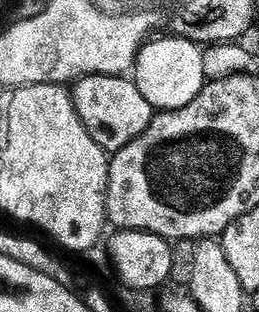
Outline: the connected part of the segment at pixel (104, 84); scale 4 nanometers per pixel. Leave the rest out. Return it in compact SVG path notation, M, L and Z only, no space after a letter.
M90 75L84 79L75 80L70 88L71 100L85 125L85 129L101 145L101 149L114 153L125 149L133 142L156 117L155 108L141 97L141 89L137 89L134 78L122 75Z

